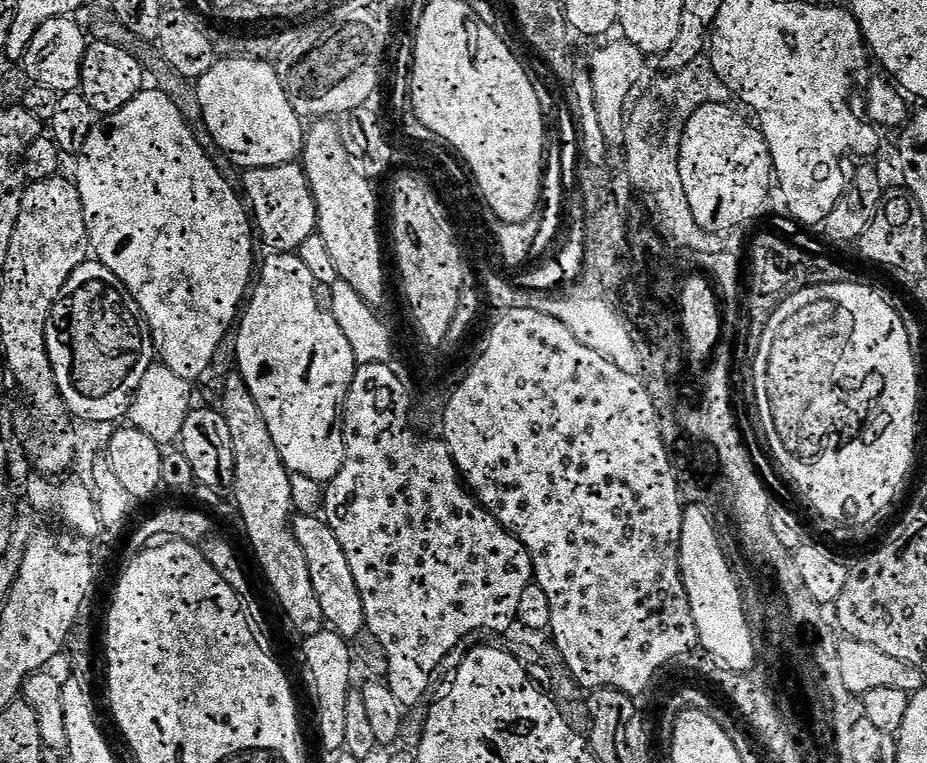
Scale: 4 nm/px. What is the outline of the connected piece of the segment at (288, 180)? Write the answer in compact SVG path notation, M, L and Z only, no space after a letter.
M296 162L276 167L245 169L240 176L241 191L253 225L269 251L295 253L316 227L316 204L303 167Z

